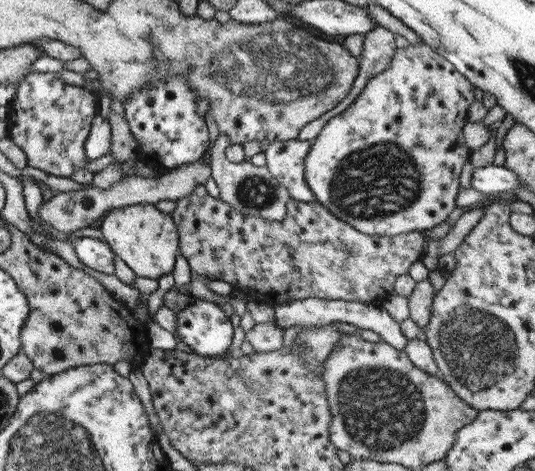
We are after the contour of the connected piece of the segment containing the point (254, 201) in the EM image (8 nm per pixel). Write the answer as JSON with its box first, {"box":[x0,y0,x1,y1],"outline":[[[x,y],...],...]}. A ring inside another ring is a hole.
{"box":[211,134,292,221],"outline":[[[219,134],[211,147],[211,178],[216,181],[221,194],[220,200],[228,203],[243,215],[263,218],[267,221],[281,221],[287,215],[287,202],[292,198],[266,168],[259,169],[250,161],[233,163],[226,155],[226,148],[232,144],[228,135]]]}

